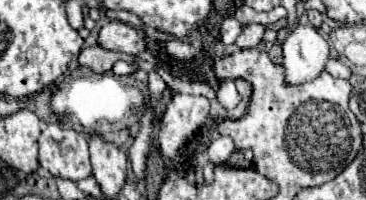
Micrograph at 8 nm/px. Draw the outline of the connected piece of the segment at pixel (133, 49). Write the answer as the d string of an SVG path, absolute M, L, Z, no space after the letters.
M118 20L102 26L102 30L98 34L98 44L108 50L126 52L130 56L138 56L144 52L144 40L138 34L138 30L124 22L118 22Z

